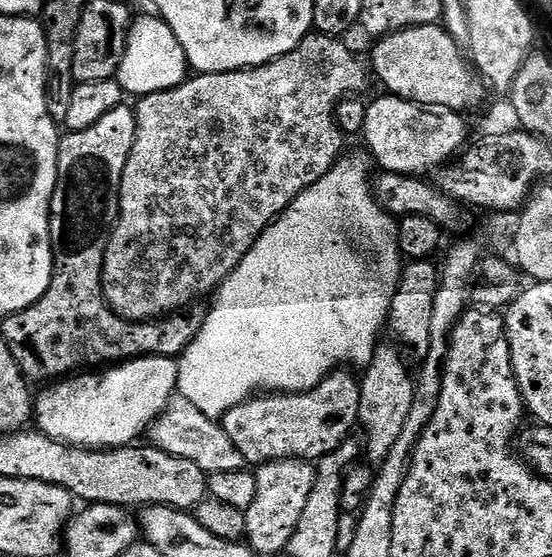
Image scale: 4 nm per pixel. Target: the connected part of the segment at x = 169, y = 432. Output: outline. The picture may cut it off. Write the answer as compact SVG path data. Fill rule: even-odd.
M178 394L171 397L167 409L152 422L149 429L150 436L150 443L154 447L173 454L177 458L189 458L196 466L201 466L203 472L208 474L221 470L241 470L245 467L245 462L241 458L241 450L237 450L237 446L233 446L229 434L225 434L222 423L210 420L208 416L201 414L201 410L197 410L197 406L193 406L193 402L189 402Z

